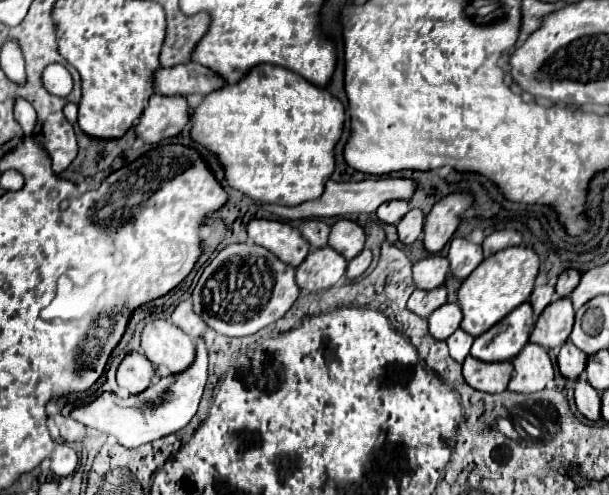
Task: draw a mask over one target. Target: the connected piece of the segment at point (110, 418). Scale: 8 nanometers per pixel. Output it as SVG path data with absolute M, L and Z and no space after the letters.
M197 340L195 362L185 372L161 378L157 384L151 384L145 390L145 404L135 400L133 396L119 398L119 396L107 392L89 404L73 408L71 416L89 428L97 428L105 434L115 436L127 448L135 448L139 444L147 444L147 442L159 440L163 436L169 436L169 434L181 430L183 426L187 426L189 420L197 412L201 394L203 394L203 388L207 382L207 358L209 358L209 354L207 354L205 342Z

